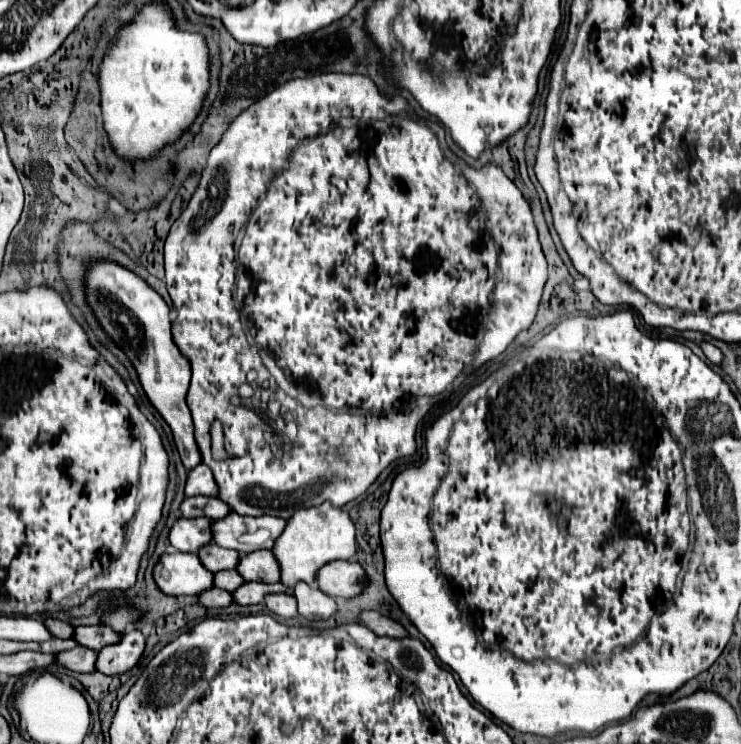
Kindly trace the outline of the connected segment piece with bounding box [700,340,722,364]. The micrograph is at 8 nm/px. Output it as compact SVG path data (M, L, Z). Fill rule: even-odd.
M702 340L702 342L700 342L700 348L702 348L702 352L706 354L706 358L708 358L710 362L714 362L714 364L720 364L720 362L722 362L722 352L720 352L716 346L712 346L710 342Z

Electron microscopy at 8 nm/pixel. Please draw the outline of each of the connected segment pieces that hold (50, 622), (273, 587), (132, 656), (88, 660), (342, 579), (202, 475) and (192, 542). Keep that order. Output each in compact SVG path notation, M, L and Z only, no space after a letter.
M44 618L42 620L42 624L50 630L50 634L54 636L54 638L72 638L72 626L68 624L68 622L62 622L62 620L54 620L54 618Z
M244 582L234 590L234 604L248 606L248 604L260 604L266 594L270 592L286 592L292 594L292 588L286 588L282 584L262 584L262 582Z
M130 630L124 634L122 642L116 642L114 646L104 646L98 652L98 666L96 670L114 676L114 674L124 674L128 672L138 658L144 652L144 636L140 630Z
M76 646L74 650L66 650L58 654L58 664L72 672L94 672L96 652L84 646Z
M334 560L318 570L316 584L328 596L352 598L362 592L364 570L358 562Z
M198 464L188 472L184 496L216 496L216 494L218 494L218 488L208 466Z
M180 518L168 534L168 542L180 552L196 552L212 540L210 518Z

